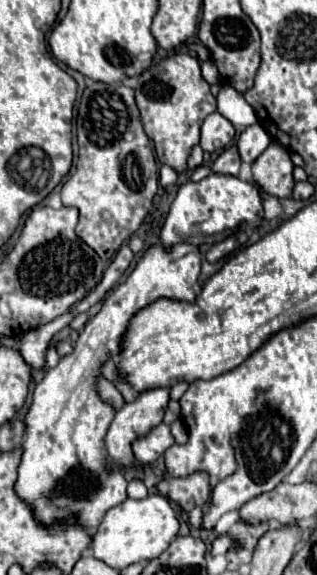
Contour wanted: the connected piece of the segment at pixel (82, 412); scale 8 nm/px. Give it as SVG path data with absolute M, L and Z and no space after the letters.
M178 243L172 251L166 251L162 245L150 247L134 271L108 293L100 313L88 319L74 351L62 357L34 387L32 405L24 417L26 437L22 443L24 453L18 467L16 493L34 507L42 523L52 523L54 517L78 515L82 525L94 529L102 523L108 509L128 499L128 483L122 473L110 471L108 453L102 445L116 411L98 395L96 381L102 375L102 365L120 353L132 315L162 297L194 303L198 275L198 247L190 243Z

